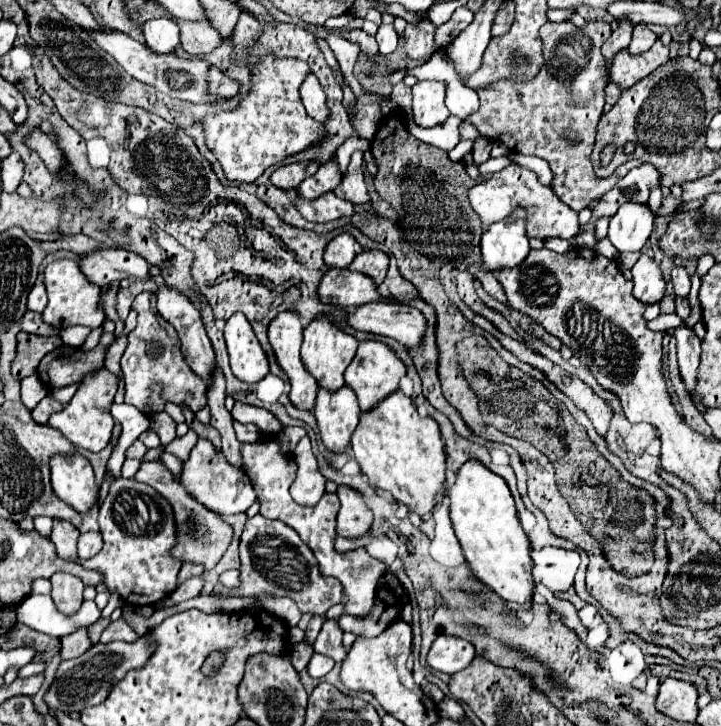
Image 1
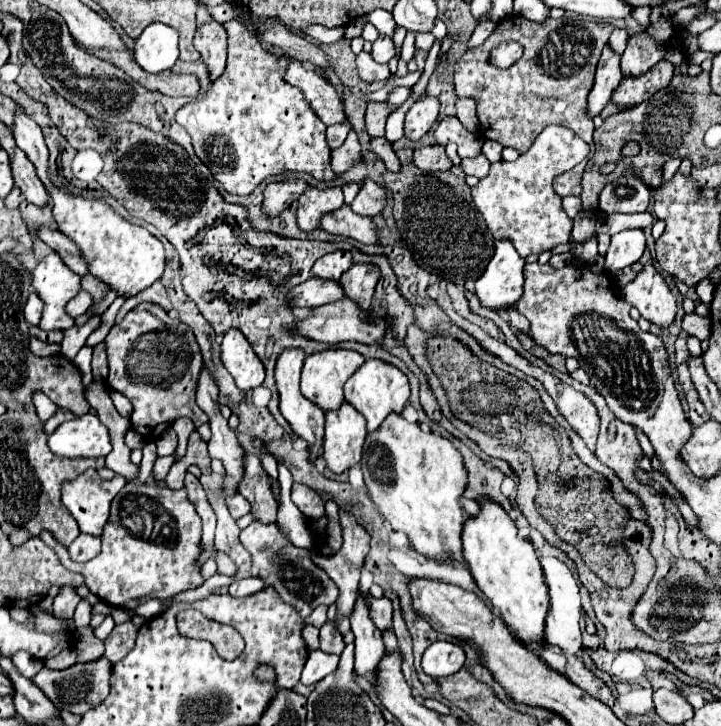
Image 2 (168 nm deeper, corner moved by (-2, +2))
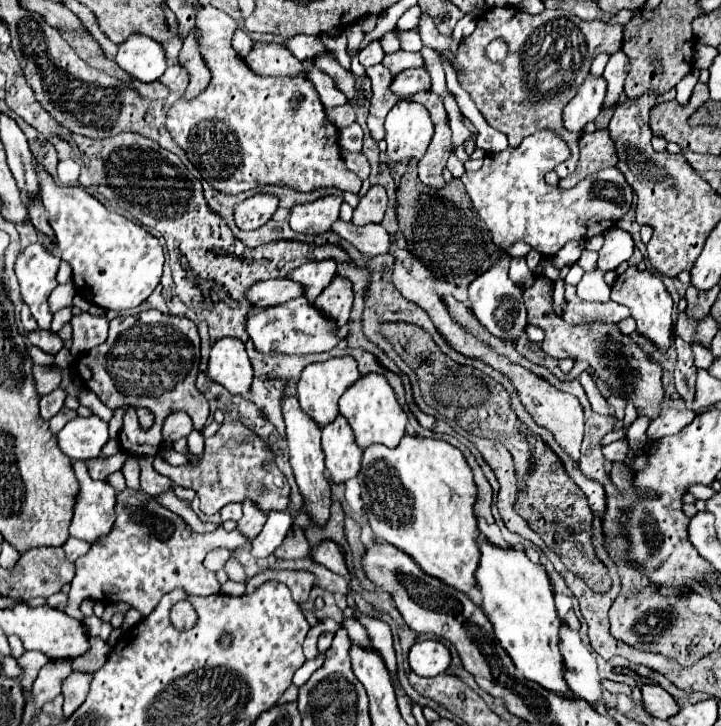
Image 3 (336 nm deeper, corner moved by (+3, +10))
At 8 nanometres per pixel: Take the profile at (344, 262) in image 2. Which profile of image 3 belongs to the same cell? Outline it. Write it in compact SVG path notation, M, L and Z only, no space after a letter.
M324 259L324 261L306 261L306 265L300 265L290 273L290 279L298 281L306 287L306 299L314 301L322 289L332 281L336 273L336 261Z

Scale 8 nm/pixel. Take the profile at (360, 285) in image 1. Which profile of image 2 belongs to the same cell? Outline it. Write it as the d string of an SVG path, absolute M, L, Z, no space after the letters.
M309 277L307 281L295 285L287 293L287 305L291 307L319 307L343 299L343 289L337 281L323 281L319 277Z

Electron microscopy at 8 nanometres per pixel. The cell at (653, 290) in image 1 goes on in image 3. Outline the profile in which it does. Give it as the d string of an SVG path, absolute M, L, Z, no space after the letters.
M628 267L622 275L618 275L618 279L612 285L612 301L622 303L626 307L630 307L632 317L636 319L636 331L640 331L642 335L646 335L648 339L652 339L662 351L668 349L670 343L670 329L672 329L672 309L674 309L674 301L670 297L670 293L666 291L664 283L652 275L650 271L640 271L638 267Z

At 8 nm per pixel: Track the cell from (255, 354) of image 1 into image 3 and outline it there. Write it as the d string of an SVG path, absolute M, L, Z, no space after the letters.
M234 337L218 339L212 345L208 375L234 395L246 393L252 385L252 365L244 343Z

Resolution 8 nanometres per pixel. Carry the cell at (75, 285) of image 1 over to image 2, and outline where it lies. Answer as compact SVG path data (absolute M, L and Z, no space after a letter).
M49 253L37 263L31 287L43 301L43 317L39 323L43 331L65 331L73 327L73 319L65 313L65 305L79 293L81 277L67 269L57 253Z

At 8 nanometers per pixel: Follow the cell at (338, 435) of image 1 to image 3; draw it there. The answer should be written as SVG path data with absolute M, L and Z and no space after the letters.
M338 415L322 429L322 451L326 455L326 469L332 481L344 483L360 471L362 449L354 441L354 431L346 417Z

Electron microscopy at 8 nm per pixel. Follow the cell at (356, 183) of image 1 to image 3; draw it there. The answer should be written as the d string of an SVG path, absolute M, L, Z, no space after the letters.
M372 185L370 191L360 199L358 207L354 209L354 225L366 225L366 223L380 223L386 211L386 189L382 185Z

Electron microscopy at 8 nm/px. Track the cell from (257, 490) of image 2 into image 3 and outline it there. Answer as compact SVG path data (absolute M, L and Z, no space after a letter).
M252 499L244 501L244 517L238 521L238 529L242 529L242 533L246 533L250 539L254 539L262 527L266 523L266 513L254 505Z

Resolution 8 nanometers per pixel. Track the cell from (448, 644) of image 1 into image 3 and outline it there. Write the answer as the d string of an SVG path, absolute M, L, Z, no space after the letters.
M418 641L410 649L410 667L422 677L434 677L444 673L452 657L442 641Z

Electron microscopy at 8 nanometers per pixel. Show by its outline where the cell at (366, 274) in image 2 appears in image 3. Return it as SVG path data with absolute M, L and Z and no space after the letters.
M336 275L332 279L332 283L316 299L318 309L322 309L326 315L334 317L338 321L338 327L348 323L352 303L354 303L352 283L346 277L340 277L340 275Z

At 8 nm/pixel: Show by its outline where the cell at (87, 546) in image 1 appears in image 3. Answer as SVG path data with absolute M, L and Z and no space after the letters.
M70 537L62 547L64 547L64 551L66 551L66 559L68 559L68 561L76 561L76 559L82 557L84 553L88 553L90 543L88 543L88 541L82 541L82 539Z

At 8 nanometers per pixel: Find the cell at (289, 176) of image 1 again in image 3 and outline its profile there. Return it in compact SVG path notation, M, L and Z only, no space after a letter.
M256 193L236 209L236 225L240 229L262 227L278 209L278 197L272 193Z

